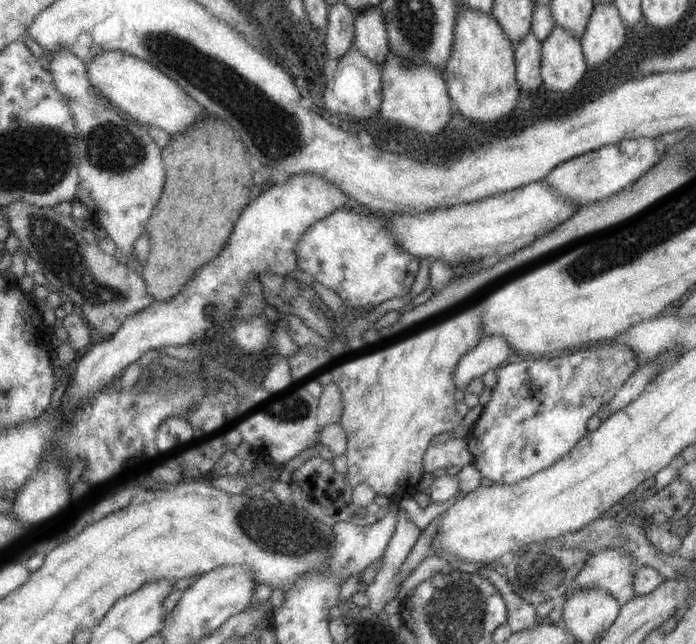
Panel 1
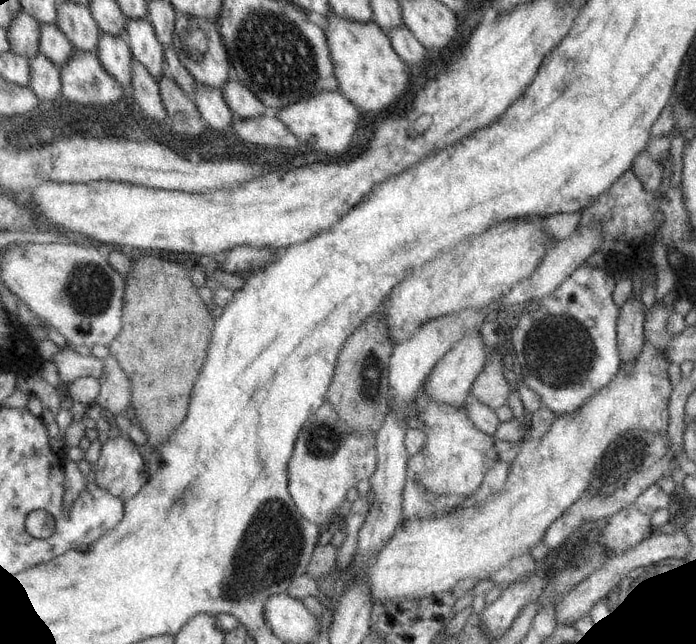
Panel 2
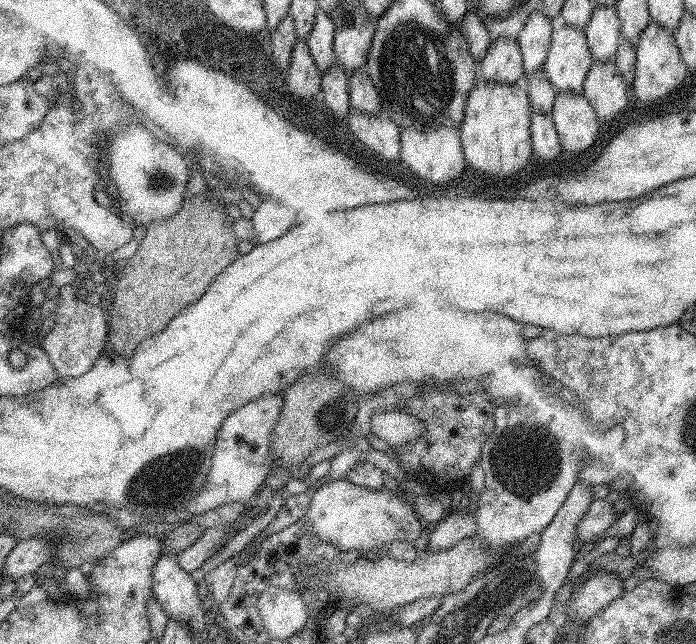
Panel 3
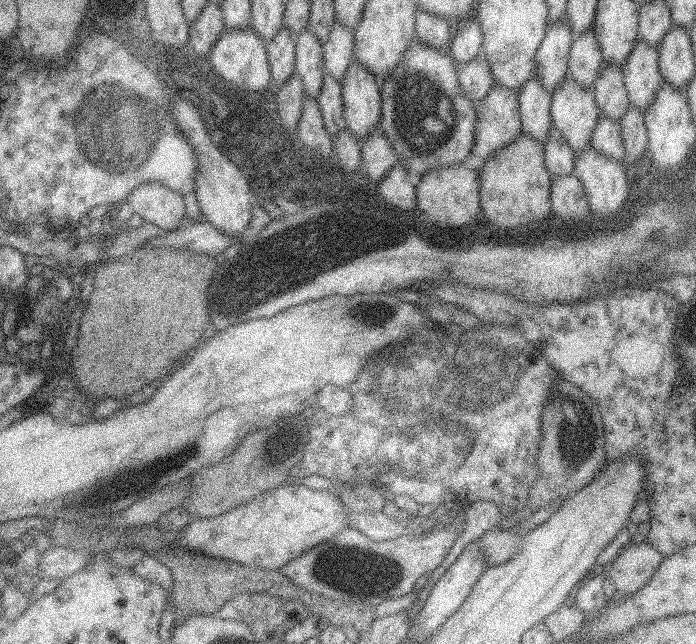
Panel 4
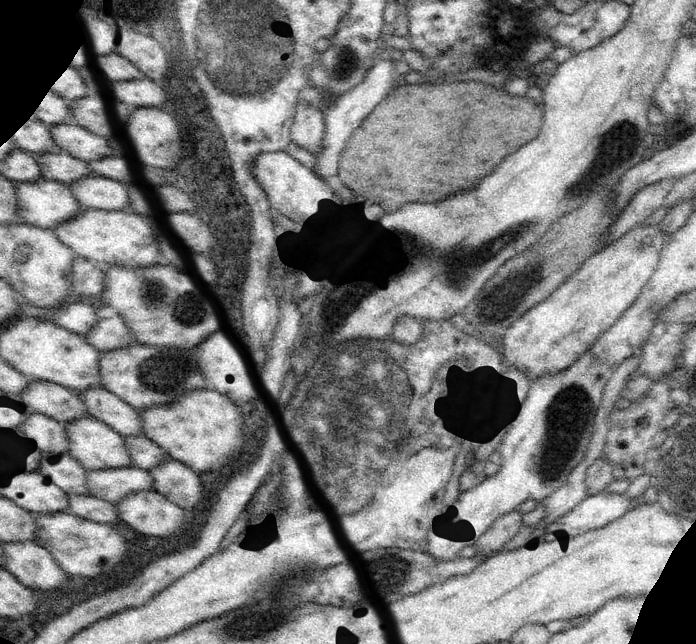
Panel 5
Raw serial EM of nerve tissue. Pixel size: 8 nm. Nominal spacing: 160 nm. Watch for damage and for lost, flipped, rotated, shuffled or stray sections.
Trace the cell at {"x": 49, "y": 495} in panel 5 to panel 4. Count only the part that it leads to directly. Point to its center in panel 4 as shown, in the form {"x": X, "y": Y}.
{"x": 641, "y": 74}

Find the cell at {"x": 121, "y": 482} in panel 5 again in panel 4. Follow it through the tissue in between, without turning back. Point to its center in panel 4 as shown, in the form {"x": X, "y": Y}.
{"x": 607, "y": 138}

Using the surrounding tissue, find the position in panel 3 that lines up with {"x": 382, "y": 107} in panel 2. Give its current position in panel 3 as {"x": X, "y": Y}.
{"x": 480, "y": 149}

